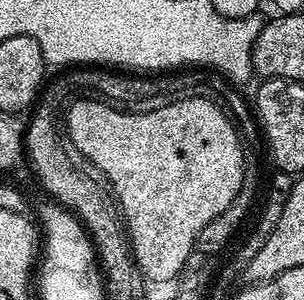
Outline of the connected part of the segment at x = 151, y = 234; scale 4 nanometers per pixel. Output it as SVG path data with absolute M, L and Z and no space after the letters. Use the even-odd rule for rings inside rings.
M82 98L73 103L67 113L67 133L70 141L95 167L102 169L102 173L110 181L110 185L116 190L116 197L120 201L120 209L126 224L126 235L132 245L132 254L136 265L140 269L141 276L145 280L154 279L162 281L166 278L177 277L185 270L187 258L193 253L196 242L198 241L198 231L201 231L234 197L238 197L238 189L242 189L243 179L243 157L246 147L240 144L240 135L234 128L228 127L230 120L228 114L218 105L209 103L205 99L187 99L186 101L174 101L170 105L165 105L152 112L136 112L127 109L117 109L111 102L99 99Z

